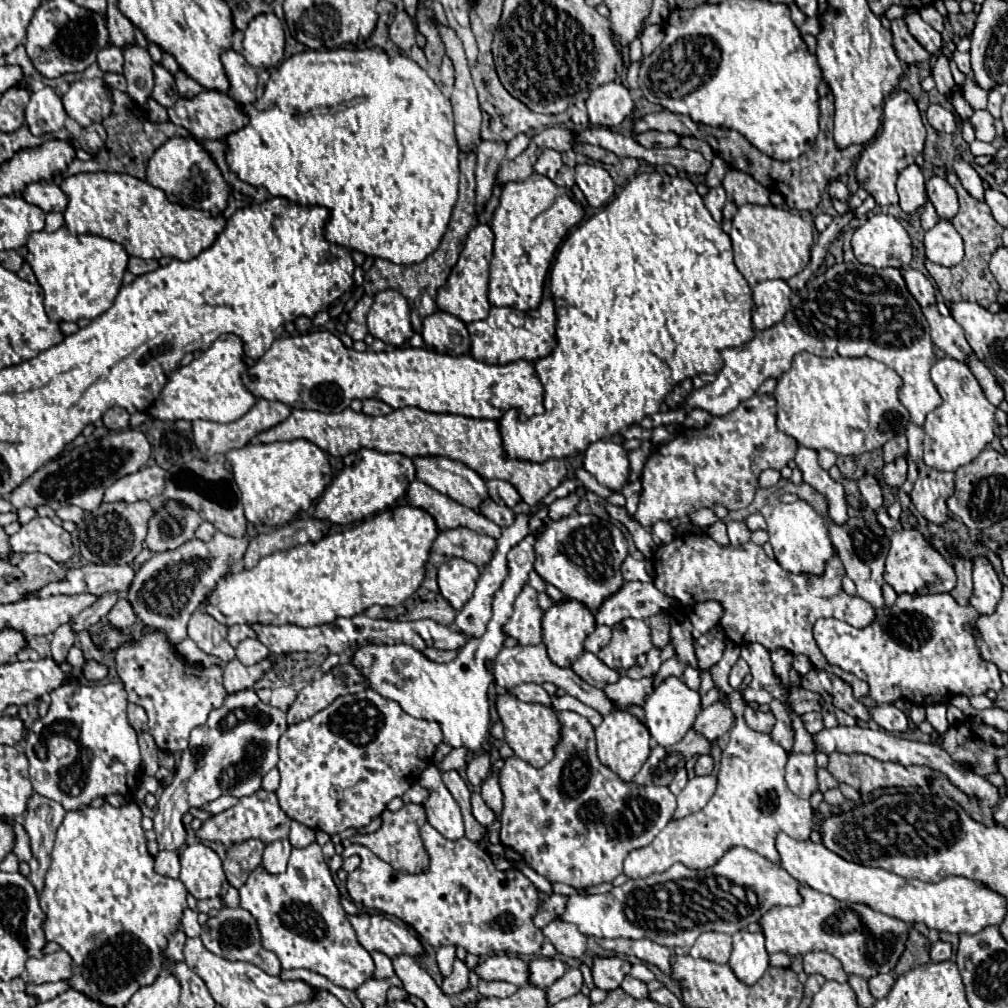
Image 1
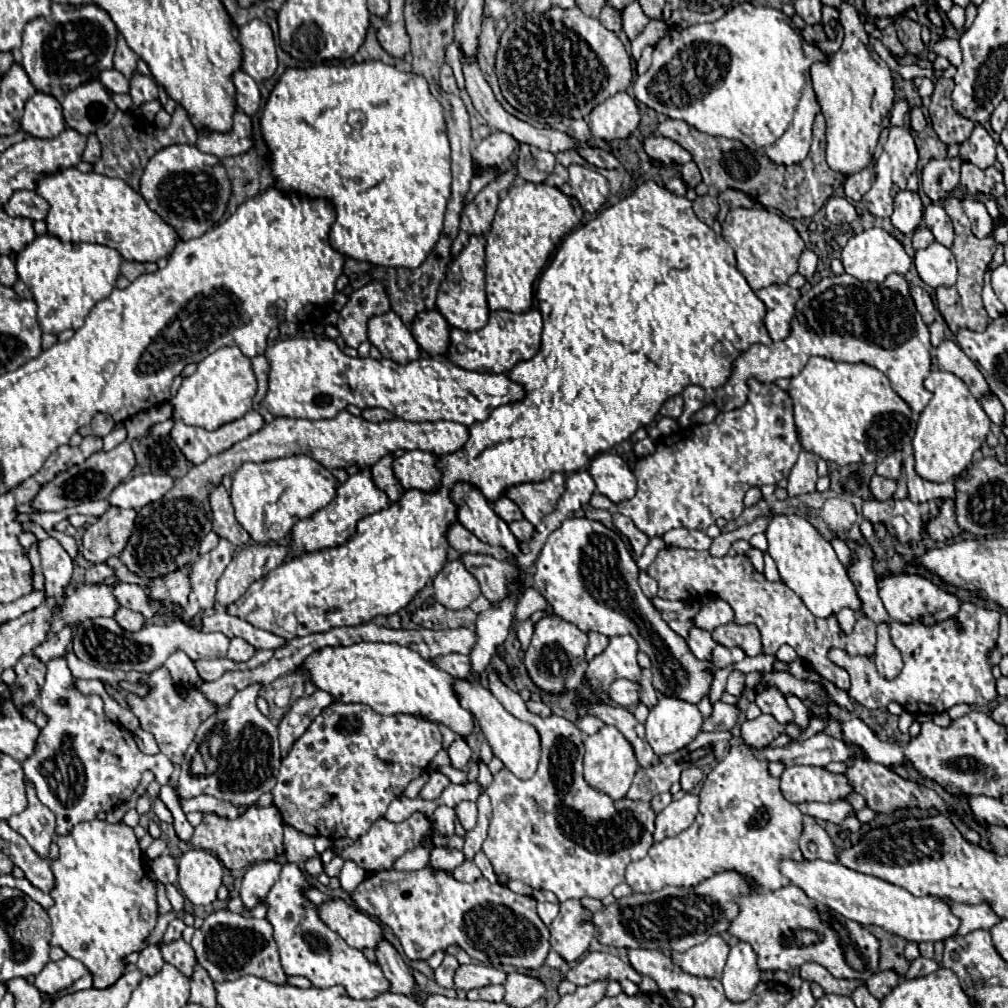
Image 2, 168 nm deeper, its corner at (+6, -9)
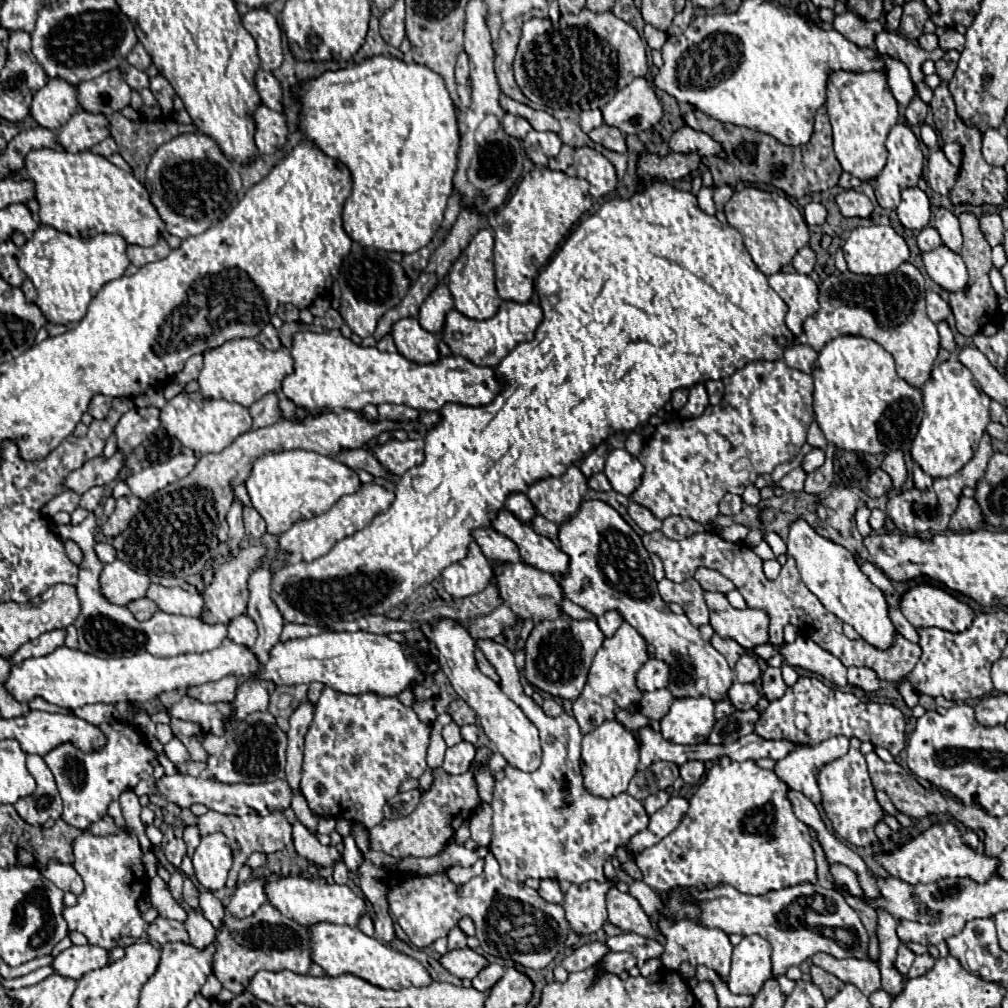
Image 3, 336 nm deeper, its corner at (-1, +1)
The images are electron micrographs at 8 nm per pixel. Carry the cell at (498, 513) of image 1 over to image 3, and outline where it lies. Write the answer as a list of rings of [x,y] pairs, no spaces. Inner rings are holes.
[[[536,516],[536,518],[532,520],[532,528],[534,528],[534,532],[538,532],[538,534],[542,534],[542,536],[558,538],[558,526],[556,526],[554,522],[546,520],[544,516]]]

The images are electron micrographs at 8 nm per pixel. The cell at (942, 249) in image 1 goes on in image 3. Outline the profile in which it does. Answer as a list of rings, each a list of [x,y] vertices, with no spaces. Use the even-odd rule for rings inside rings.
[[[940,246],[930,254],[922,254],[922,258],[928,276],[946,292],[960,292],[966,288],[968,270],[960,254],[954,254],[946,246]]]

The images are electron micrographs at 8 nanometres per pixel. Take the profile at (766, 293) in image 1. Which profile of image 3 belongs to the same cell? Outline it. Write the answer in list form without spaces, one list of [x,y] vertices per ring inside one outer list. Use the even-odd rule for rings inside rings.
[[[772,274],[768,284],[778,292],[778,296],[788,304],[786,326],[794,336],[802,334],[802,324],[808,316],[818,312],[818,286],[810,276],[804,274]]]

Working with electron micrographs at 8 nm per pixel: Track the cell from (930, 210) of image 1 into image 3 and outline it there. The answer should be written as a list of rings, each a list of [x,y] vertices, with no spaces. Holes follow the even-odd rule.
[[[932,226],[924,228],[924,230],[918,234],[918,248],[920,248],[920,252],[930,252],[930,250],[938,248],[940,244],[942,244],[942,240],[940,240],[936,228],[932,228]]]

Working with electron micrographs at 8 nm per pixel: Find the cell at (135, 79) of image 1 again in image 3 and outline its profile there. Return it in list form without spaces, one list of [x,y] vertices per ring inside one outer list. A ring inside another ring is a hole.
[[[156,76],[150,80],[150,90],[154,94],[154,98],[158,100],[160,108],[164,114],[170,114],[174,110],[172,102],[174,102],[174,88],[170,86],[170,82],[164,78],[164,76]]]

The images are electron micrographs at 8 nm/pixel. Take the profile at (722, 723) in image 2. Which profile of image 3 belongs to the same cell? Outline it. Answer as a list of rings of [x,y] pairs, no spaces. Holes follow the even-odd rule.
[[[734,682],[730,692],[728,692],[728,698],[736,706],[736,710],[750,710],[762,698],[762,688],[758,684],[754,684],[754,682],[752,684]]]

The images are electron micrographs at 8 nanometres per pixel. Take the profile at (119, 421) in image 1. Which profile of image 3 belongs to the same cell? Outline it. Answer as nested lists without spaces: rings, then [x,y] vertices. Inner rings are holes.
[[[96,394],[96,396],[92,398],[90,406],[88,406],[88,414],[92,414],[92,416],[94,416],[94,418],[98,418],[98,420],[106,418],[106,414],[108,414],[108,410],[110,410],[110,402],[112,402],[112,398],[110,398],[110,396]]]

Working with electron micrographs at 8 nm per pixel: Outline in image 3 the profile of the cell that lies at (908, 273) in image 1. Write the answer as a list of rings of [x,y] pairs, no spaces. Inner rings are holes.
[[[926,292],[926,302],[928,302],[928,316],[932,322],[942,322],[950,318],[952,310],[948,302],[944,302],[936,292]]]

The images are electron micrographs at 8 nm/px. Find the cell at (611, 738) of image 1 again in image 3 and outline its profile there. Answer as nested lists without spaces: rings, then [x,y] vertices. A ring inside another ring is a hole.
[[[606,720],[602,726],[594,728],[592,732],[588,732],[582,738],[582,756],[580,756],[580,764],[582,764],[582,776],[584,776],[584,788],[600,798],[612,798],[618,796],[622,792],[626,792],[628,782],[632,780],[632,776],[636,774],[636,766],[638,766],[638,746],[636,746],[636,738],[632,736],[630,730],[626,730],[622,724],[618,722],[610,722]]]

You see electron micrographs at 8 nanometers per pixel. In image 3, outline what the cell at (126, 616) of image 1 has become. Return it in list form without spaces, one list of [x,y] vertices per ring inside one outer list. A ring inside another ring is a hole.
[[[138,598],[138,600],[130,602],[128,608],[138,620],[150,620],[154,616],[154,612],[158,612],[158,606],[150,598]]]

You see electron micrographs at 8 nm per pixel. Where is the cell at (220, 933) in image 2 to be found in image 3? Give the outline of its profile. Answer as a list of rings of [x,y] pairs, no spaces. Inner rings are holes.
[[[268,902],[258,908],[256,914],[244,920],[236,920],[234,916],[226,914],[224,930],[218,930],[216,942],[218,952],[214,956],[214,974],[222,982],[222,986],[234,994],[246,990],[248,982],[254,978],[256,972],[280,972],[292,970],[296,974],[308,974],[312,966],[312,938],[310,928],[282,916],[274,906]]]

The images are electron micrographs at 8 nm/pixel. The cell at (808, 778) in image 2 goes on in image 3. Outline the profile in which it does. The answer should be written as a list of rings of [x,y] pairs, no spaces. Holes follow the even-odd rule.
[[[852,738],[848,754],[826,764],[820,770],[818,786],[822,792],[822,808],[824,808],[826,816],[830,818],[834,832],[840,838],[844,838],[848,844],[870,846],[870,844],[878,842],[874,828],[878,822],[884,820],[884,810],[876,800],[876,792],[874,792],[874,786],[870,782],[866,760],[860,752],[860,744],[862,742],[858,738]]]

